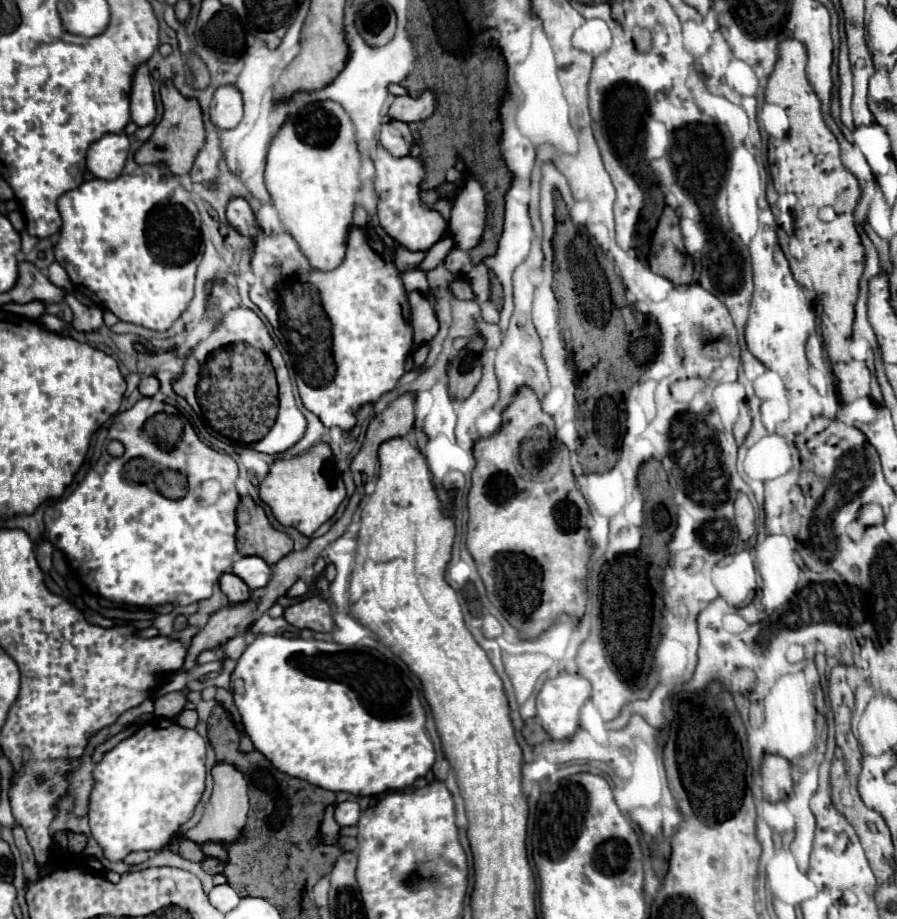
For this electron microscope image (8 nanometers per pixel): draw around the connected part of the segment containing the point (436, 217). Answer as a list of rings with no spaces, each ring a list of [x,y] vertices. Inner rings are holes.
[[[379,147],[375,169],[375,189],[379,195],[377,217],[383,231],[391,239],[395,239],[395,243],[407,247],[409,251],[427,251],[435,241],[439,241],[447,233],[447,221],[441,217],[439,211],[427,209],[427,205],[421,201],[421,181],[425,177],[423,161],[413,155],[397,159],[383,147]]]

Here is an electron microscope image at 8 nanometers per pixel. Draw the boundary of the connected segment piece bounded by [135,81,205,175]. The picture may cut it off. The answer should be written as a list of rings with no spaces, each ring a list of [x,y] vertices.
[[[163,81],[161,85],[161,101],[163,101],[163,119],[155,125],[153,135],[137,149],[135,153],[135,163],[147,165],[147,163],[163,163],[171,169],[175,175],[189,173],[195,161],[197,151],[205,143],[205,129],[203,129],[203,119],[201,119],[201,109],[199,103],[193,99],[185,99],[171,81]]]

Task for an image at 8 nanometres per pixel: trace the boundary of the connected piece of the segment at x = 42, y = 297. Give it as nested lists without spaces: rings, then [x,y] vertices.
[[[29,261],[19,263],[19,277],[9,295],[5,295],[5,303],[15,301],[15,303],[29,303],[29,301],[43,301],[43,303],[53,303],[63,299],[63,289],[55,287],[35,265]]]

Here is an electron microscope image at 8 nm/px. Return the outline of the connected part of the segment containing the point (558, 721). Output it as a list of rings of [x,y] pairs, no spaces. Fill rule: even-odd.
[[[561,671],[557,677],[547,679],[537,695],[537,717],[539,717],[541,727],[553,739],[563,739],[563,737],[573,735],[579,727],[579,709],[589,699],[589,691],[591,691],[589,681],[577,673]]]

